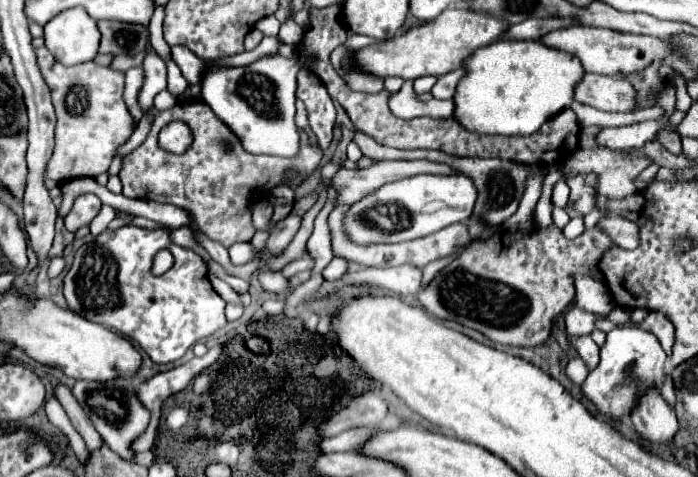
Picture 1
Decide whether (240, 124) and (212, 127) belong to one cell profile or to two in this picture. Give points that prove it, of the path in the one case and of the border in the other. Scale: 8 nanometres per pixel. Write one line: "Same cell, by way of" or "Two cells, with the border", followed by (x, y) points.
Two cells, with the border (201, 100), (208, 104), (209, 108), (216, 114), (216, 117), (228, 125), (240, 138), (244, 149), (253, 154), (284, 158)

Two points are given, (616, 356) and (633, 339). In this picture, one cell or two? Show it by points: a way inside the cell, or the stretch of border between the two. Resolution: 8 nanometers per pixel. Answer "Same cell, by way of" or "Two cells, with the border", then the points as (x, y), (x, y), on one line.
Same cell, by way of (623, 345)

